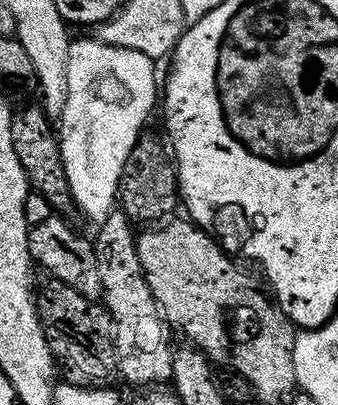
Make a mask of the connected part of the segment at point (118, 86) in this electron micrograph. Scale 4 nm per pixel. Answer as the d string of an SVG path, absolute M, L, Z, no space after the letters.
M75 38L69 45L67 61L68 97L58 121L58 140L63 170L66 171L68 190L75 208L99 225L112 212L120 185L122 167L141 136L141 129L158 101L155 58L133 48L114 47L99 38Z

